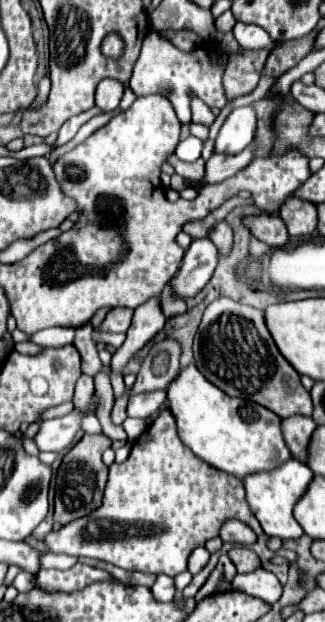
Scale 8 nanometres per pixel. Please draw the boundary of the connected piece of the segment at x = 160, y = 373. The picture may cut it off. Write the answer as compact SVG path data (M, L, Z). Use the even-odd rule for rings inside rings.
M160 341L156 343L148 357L142 363L136 383L130 389L114 389L114 397L120 399L122 395L136 395L146 391L160 391L168 389L168 385L178 377L180 371L180 345L176 341Z

